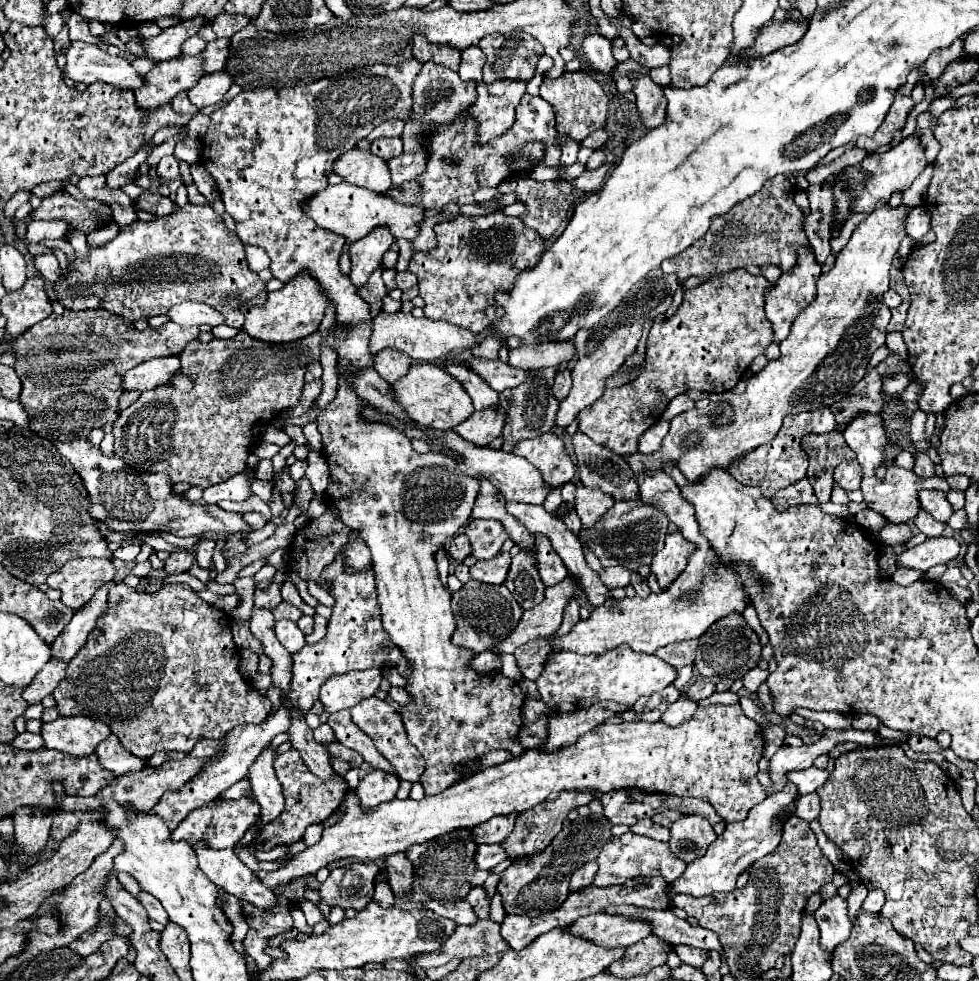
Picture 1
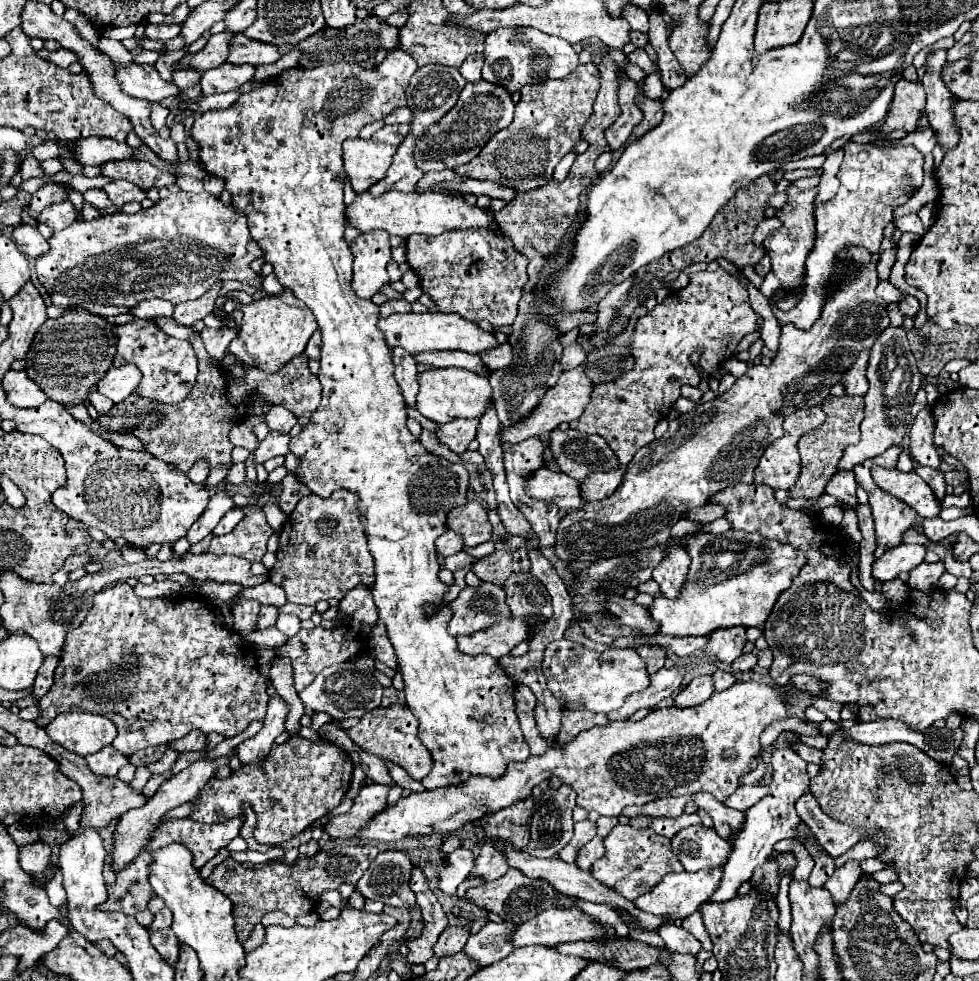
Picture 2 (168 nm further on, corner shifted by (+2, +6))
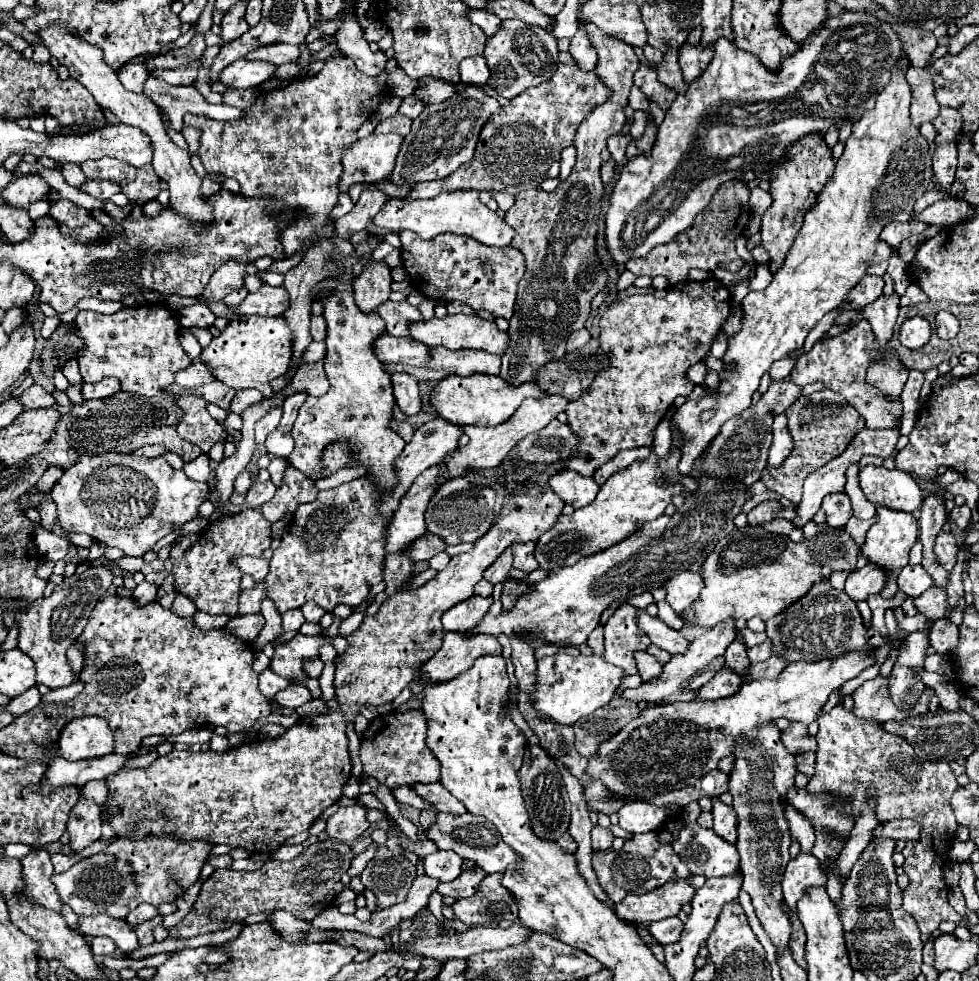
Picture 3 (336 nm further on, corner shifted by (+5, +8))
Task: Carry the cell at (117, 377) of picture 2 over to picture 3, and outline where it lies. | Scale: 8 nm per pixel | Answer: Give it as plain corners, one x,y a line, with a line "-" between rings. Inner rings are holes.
105,378
101,382
95,382
95,384
85,384
81,388
81,396
83,400
91,400
91,398
107,398
111,394
119,392
119,382
117,378

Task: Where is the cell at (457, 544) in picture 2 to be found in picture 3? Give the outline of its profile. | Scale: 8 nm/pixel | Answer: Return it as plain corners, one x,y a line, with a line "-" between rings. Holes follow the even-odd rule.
425,532
421,538
417,538
411,544
411,550
407,550
407,554
411,554
411,558
415,558
415,562
419,562
419,560
431,560
435,554
443,552
445,546
447,544
443,542
443,538

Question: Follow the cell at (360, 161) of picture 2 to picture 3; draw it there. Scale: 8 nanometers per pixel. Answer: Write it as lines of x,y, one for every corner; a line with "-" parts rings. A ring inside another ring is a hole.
371,134
355,142
347,154
343,154
343,176
339,178
339,190
347,192
355,182
371,184
387,178
393,172
401,144
401,134

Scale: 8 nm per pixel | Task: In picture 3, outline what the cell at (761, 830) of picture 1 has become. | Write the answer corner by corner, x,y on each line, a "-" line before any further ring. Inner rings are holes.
685,880
667,882
661,888
647,892
647,894
635,894
627,896
623,902
615,906
615,914
627,922
627,924
645,924
665,920
669,916
677,916
679,908
687,902
691,902
695,890

